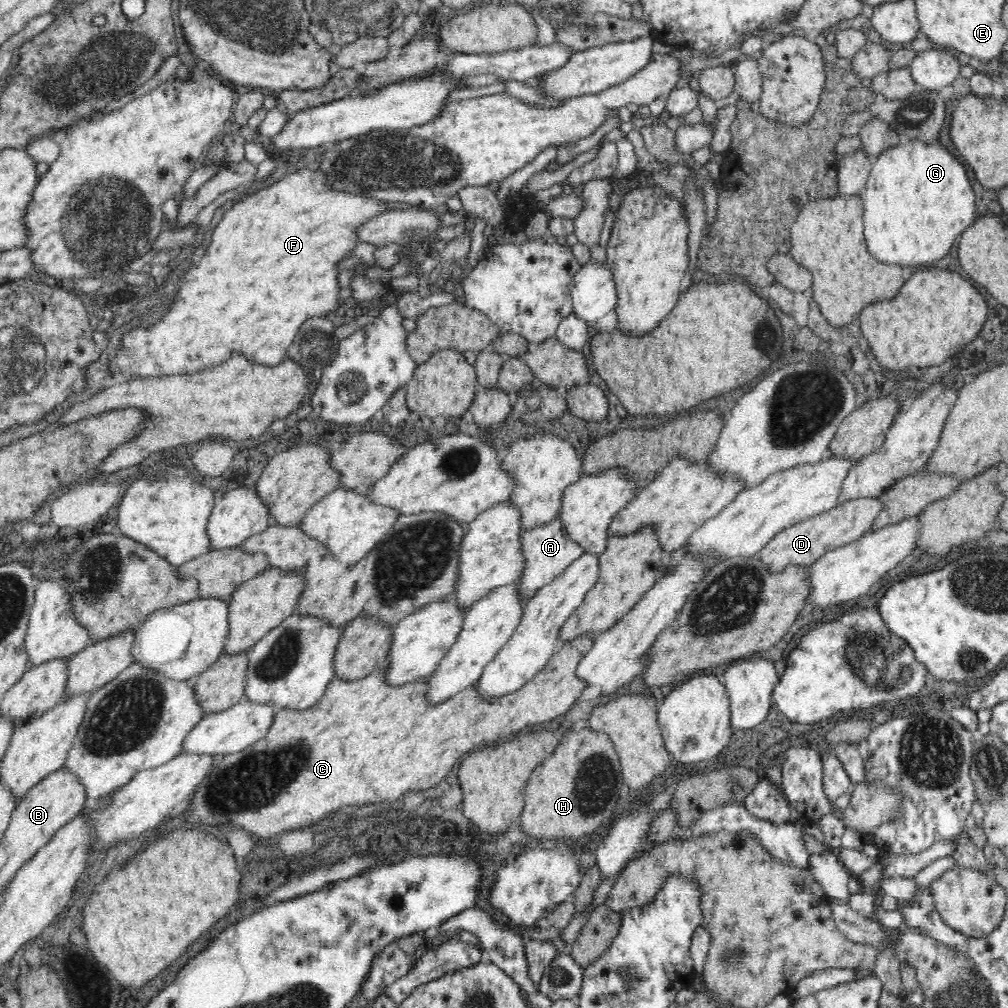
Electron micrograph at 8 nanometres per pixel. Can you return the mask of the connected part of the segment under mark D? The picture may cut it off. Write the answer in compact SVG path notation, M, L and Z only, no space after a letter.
M858 497L846 500L842 504L824 512L810 516L791 524L788 528L773 536L760 550L764 565L774 572L786 569L788 565L812 565L825 552L836 547L851 543L872 529L872 524L878 519L884 509L884 502L878 497Z

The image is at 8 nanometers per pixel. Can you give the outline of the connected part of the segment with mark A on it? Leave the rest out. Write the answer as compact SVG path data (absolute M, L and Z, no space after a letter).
M556 517L541 525L525 529L522 534L522 549L526 556L526 569L518 583L520 583L522 595L526 596L526 600L532 598L539 588L550 584L551 580L554 580L558 574L562 574L566 570L566 566L570 566L572 561L584 552L582 543L578 543L566 531L562 524L562 517Z

